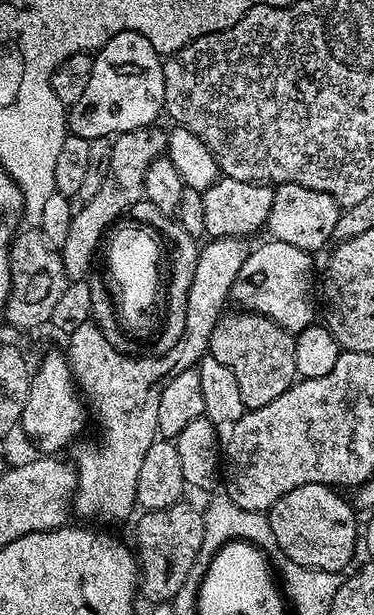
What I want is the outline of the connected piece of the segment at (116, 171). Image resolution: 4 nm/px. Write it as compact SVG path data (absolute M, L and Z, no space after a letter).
M150 125L138 127L136 131L120 131L114 136L111 148L113 157L109 157L109 173L105 182L93 196L93 201L82 204L76 210L74 217L69 221L69 233L65 233L65 241L61 245L65 273L71 281L83 281L88 278L87 270L95 259L95 250L98 247L100 250L109 228L116 222L114 219L118 215L126 216L131 207L143 198L145 169L149 169L152 161L168 150L168 132Z

